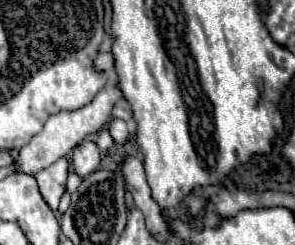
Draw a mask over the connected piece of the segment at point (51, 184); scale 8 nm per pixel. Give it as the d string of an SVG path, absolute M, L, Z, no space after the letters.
M59 159L51 167L47 167L47 169L43 169L43 171L39 171L39 173L33 175L37 179L37 183L39 183L39 191L41 191L43 199L49 203L49 207L53 211L57 211L59 199L65 193L67 173L69 173L67 159Z

